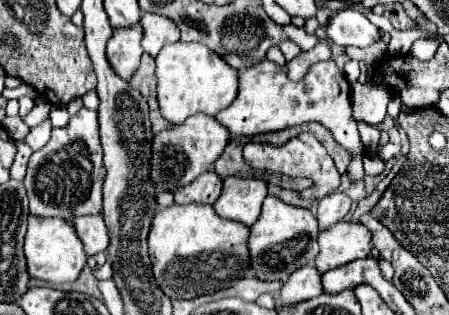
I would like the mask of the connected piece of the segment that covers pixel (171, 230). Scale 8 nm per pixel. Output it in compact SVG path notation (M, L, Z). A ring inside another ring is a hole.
M189 203L161 209L153 217L147 239L151 243L149 255L153 257L153 275L157 285L171 299L193 299L227 289L237 279L245 277L251 267L247 239L249 227L219 217L213 211L213 205Z

